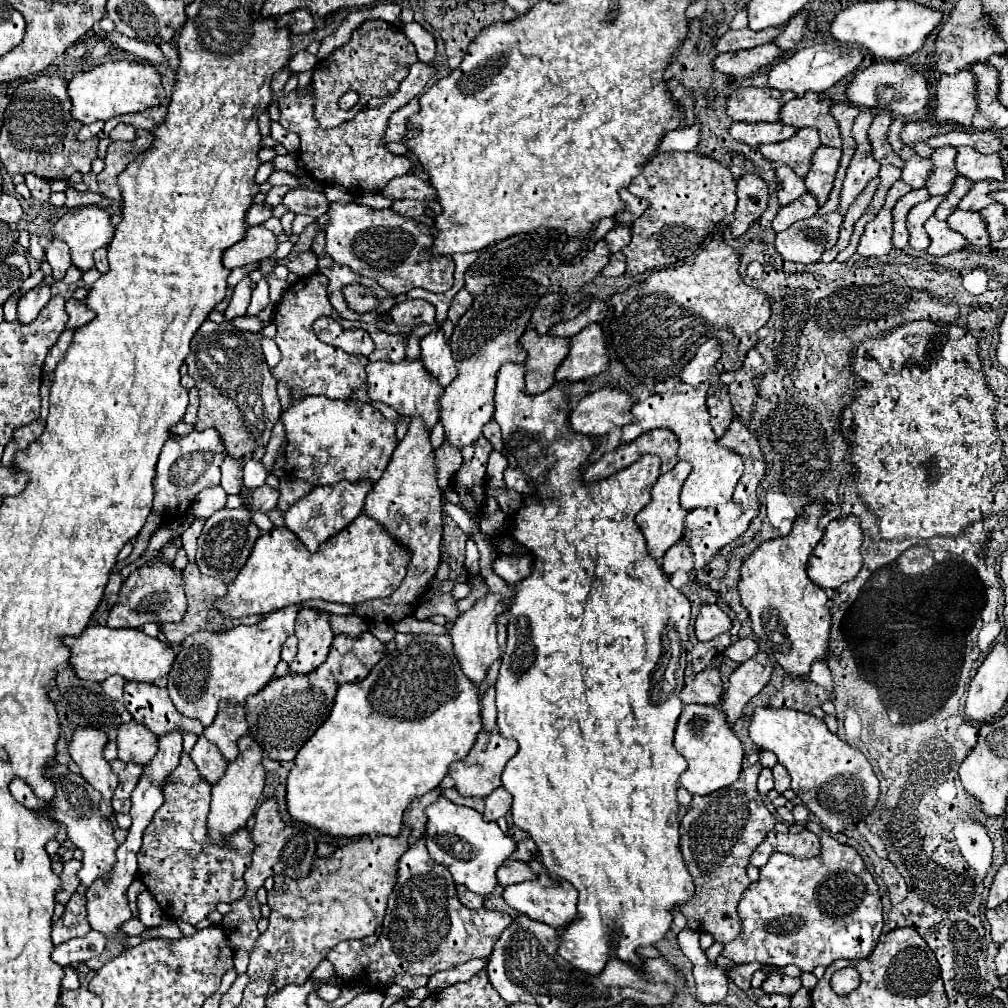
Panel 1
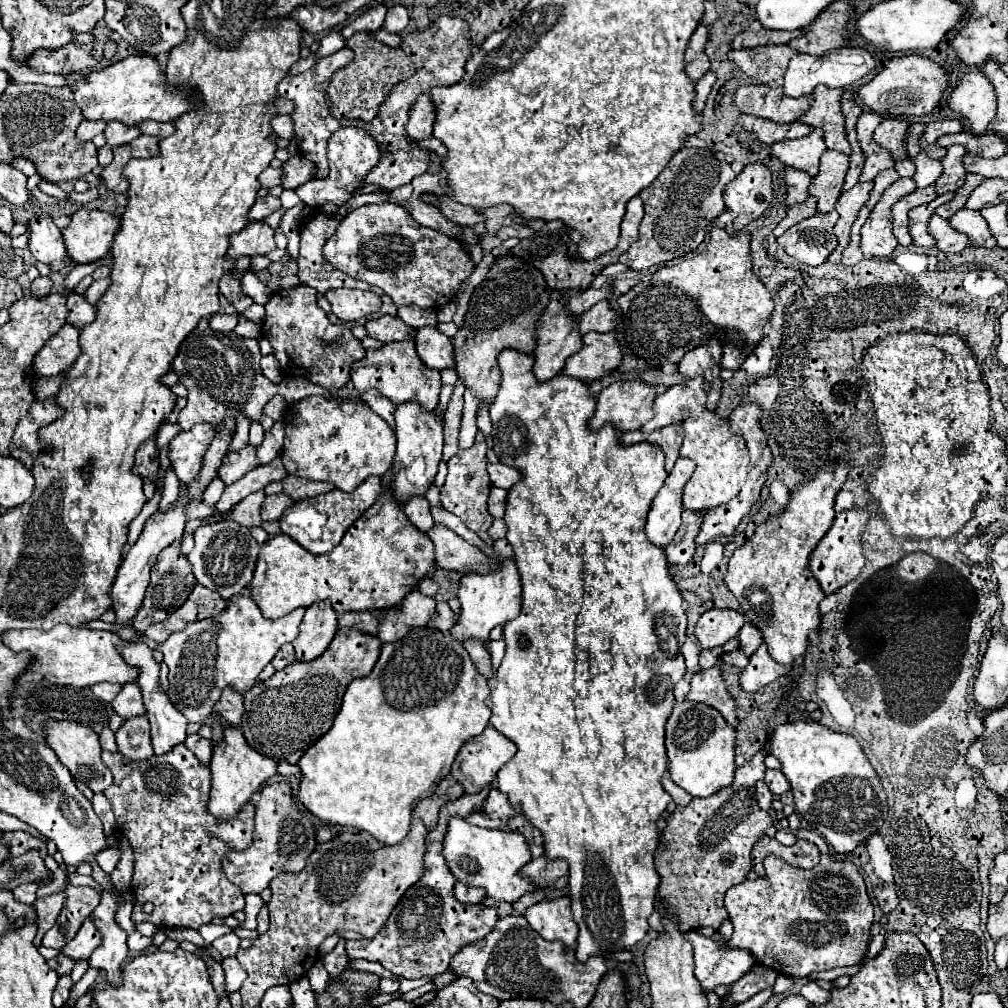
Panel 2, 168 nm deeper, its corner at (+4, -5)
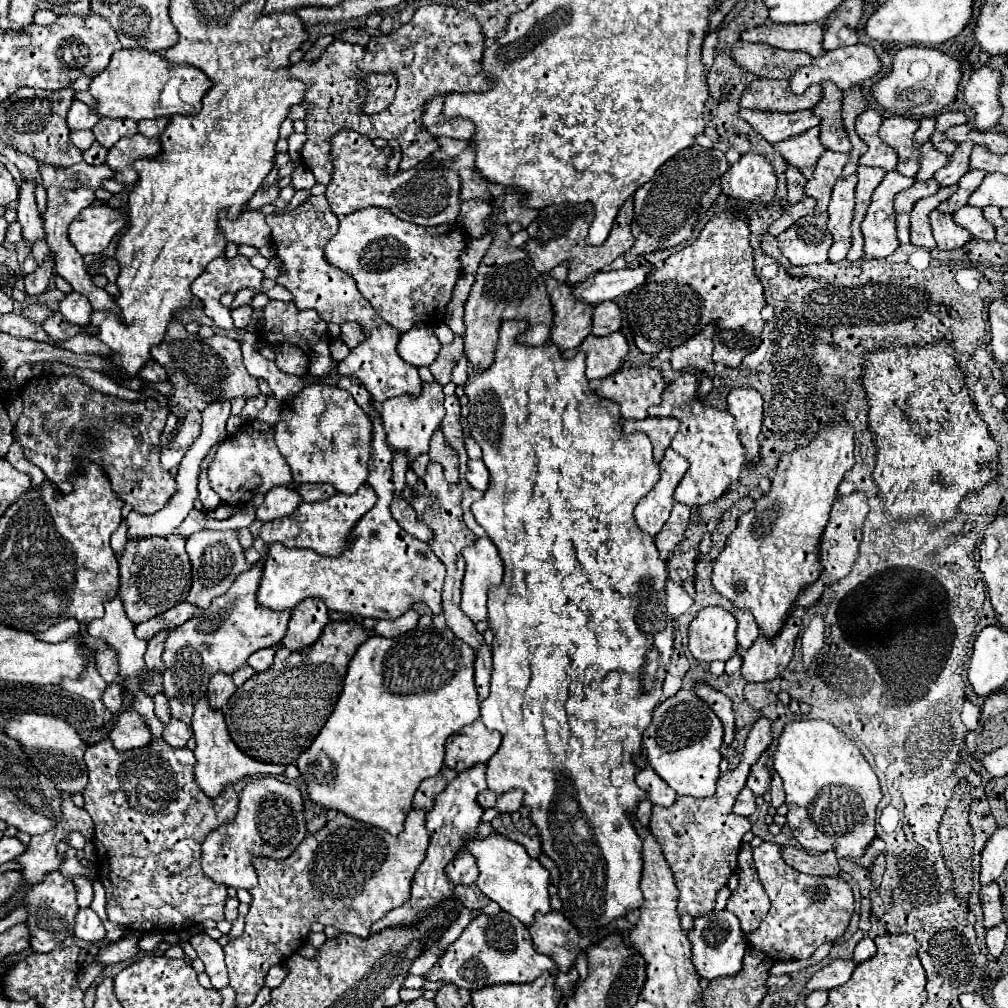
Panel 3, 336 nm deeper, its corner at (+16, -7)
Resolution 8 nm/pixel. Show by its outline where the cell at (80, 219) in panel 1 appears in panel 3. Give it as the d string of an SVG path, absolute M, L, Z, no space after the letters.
M90 205L70 223L68 235L80 255L102 253L126 225L126 215L108 205Z

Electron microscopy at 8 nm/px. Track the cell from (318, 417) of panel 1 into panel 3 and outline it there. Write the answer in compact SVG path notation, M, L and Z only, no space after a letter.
M312 383L282 403L276 445L292 469L294 483L330 483L340 493L356 493L368 477L370 441L372 421L344 389Z

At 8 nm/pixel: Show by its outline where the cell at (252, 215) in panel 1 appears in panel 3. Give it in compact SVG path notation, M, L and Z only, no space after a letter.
M274 181L272 185L262 185L254 195L252 195L252 199L248 201L248 209L260 209L260 207L264 207L264 205L268 205L268 203L274 203L276 199L278 199L278 193L280 193L280 185L278 185L278 181Z

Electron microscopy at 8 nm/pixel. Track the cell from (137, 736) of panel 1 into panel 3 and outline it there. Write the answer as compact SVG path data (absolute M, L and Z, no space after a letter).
M126 709L118 717L118 721L114 723L108 737L112 739L114 747L120 751L144 747L144 745L148 745L148 741L152 741L148 725L144 725L144 719L134 709Z

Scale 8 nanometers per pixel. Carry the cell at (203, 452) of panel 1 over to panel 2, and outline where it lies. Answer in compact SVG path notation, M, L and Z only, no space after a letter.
M198 423L190 431L182 431L170 441L170 467L174 469L180 485L188 487L196 479L200 479L204 453L208 451L208 443L212 443L212 439L214 427L210 423Z

